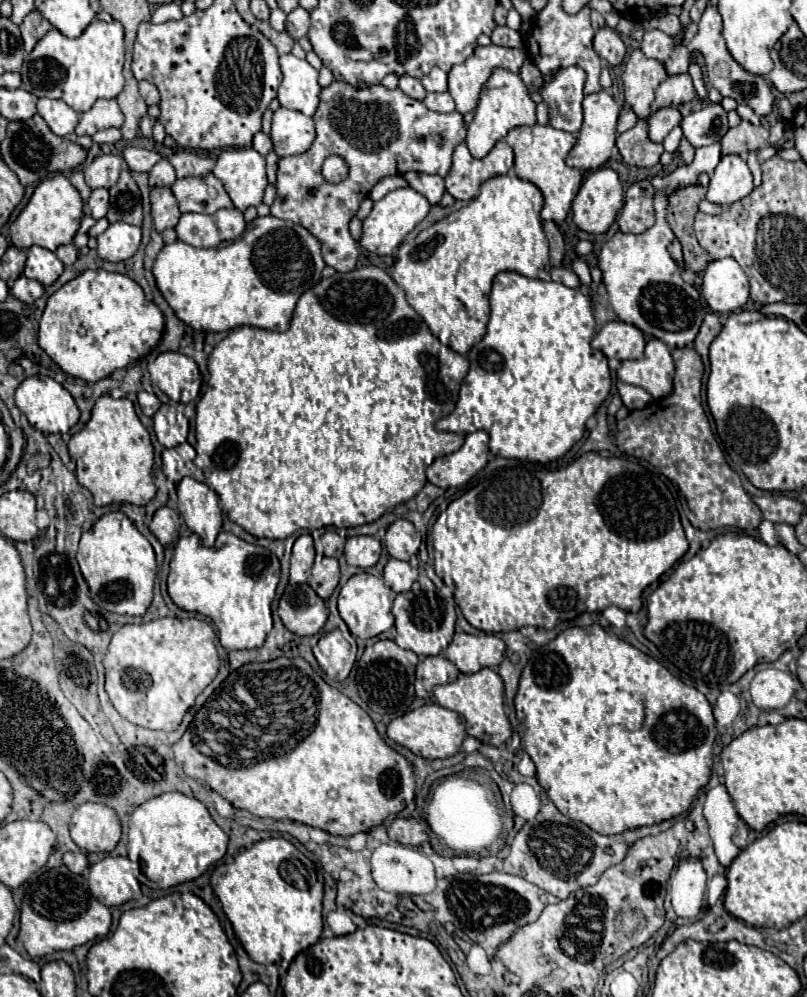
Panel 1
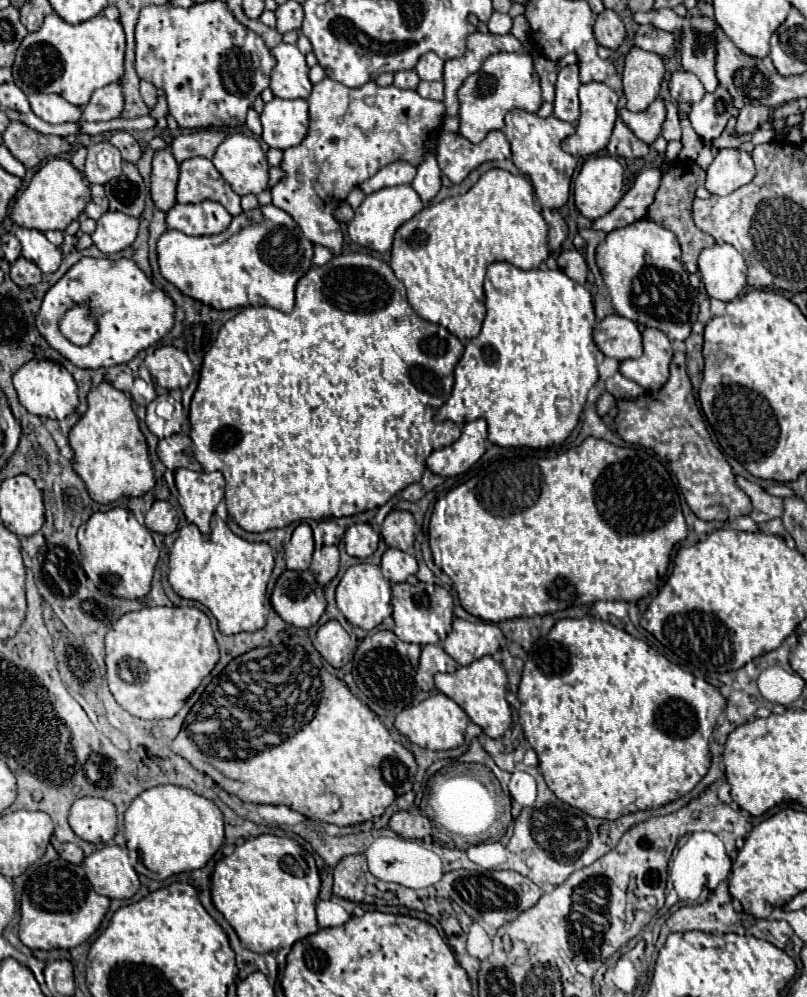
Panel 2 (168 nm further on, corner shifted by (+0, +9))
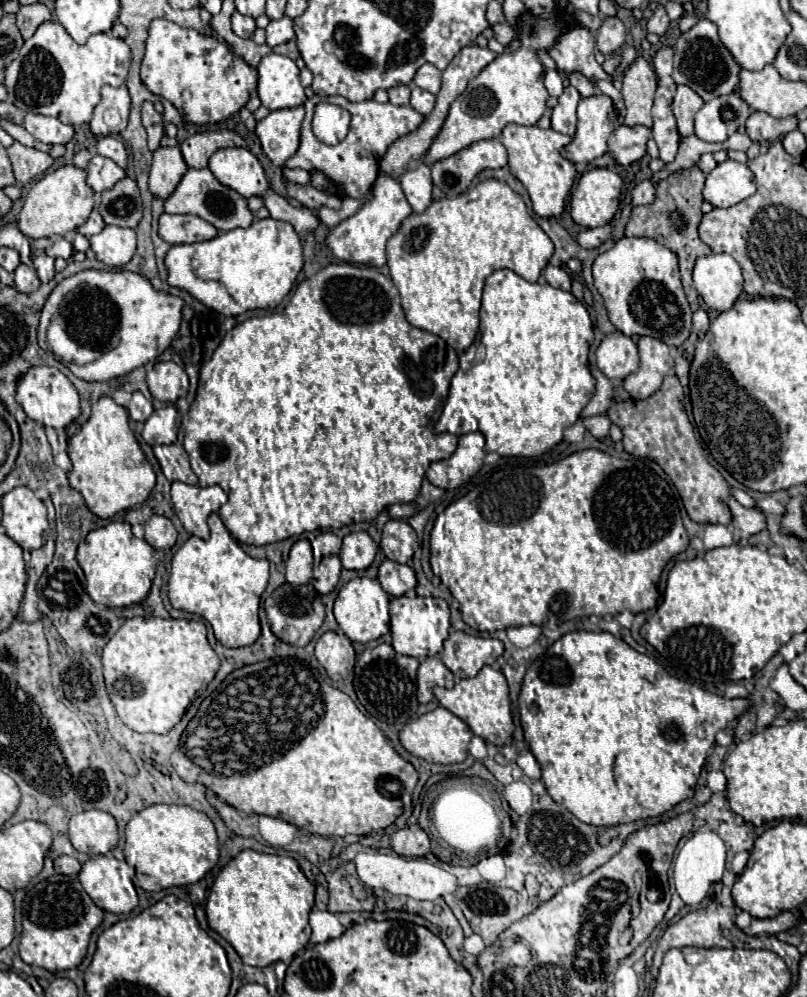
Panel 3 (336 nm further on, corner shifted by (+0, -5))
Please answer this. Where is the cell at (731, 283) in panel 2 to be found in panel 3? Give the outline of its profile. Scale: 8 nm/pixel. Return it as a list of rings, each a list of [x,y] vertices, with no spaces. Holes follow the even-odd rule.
[[[726,253],[696,259],[694,287],[710,309],[728,311],[742,293],[740,265]]]

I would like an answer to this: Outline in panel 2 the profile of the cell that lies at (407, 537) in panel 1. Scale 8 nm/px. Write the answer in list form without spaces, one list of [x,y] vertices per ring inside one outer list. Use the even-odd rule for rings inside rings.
[[[390,511],[382,523],[380,533],[390,547],[406,551],[414,543],[417,530],[418,527],[410,511]]]

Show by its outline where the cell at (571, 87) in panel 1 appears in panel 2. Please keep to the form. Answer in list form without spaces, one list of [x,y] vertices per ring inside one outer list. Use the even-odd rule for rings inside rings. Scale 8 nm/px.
[[[566,65],[558,73],[556,81],[556,101],[554,101],[554,117],[576,123],[580,117],[578,111],[578,89],[580,89],[580,77],[578,77],[578,65]]]

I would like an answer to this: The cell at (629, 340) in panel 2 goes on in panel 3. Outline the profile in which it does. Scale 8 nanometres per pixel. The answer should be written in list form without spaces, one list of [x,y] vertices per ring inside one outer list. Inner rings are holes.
[[[620,331],[602,339],[596,349],[596,365],[610,381],[622,381],[638,367],[636,343]]]

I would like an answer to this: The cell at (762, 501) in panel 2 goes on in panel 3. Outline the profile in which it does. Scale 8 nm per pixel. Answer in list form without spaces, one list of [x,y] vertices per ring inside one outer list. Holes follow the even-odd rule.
[[[734,497],[728,499],[728,507],[732,513],[732,521],[726,527],[734,535],[734,541],[740,541],[744,537],[750,537],[766,529],[764,515],[758,509],[746,509]]]

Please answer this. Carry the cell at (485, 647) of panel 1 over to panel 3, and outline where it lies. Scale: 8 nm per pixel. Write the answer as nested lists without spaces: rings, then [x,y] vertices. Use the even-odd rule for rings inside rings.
[[[450,631],[444,641],[442,661],[460,679],[474,677],[484,665],[492,665],[504,652],[497,638],[468,635],[464,631]]]

